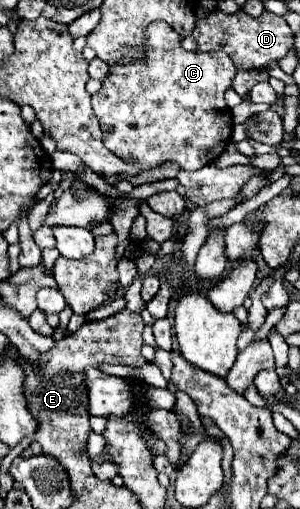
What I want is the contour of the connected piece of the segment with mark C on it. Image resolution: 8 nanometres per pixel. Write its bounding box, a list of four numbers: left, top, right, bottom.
[93,21,237,171]

